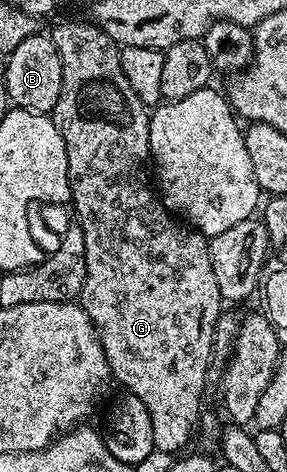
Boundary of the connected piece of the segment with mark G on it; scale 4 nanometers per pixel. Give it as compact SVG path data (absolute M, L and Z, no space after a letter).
M68 19L65 23L57 25L50 31L50 38L58 49L58 57L62 61L62 89L58 101L51 109L52 120L62 133L62 141L66 141L66 161L68 162L68 176L70 177L70 189L72 197L71 206L76 206L78 226L82 229L82 241L86 245L86 281L80 290L79 304L84 308L86 317L90 321L100 344L106 355L106 361L112 370L112 379L120 382L123 390L134 397L138 397L146 410L150 413L151 424L154 431L154 447L157 452L180 451L188 443L192 435L192 422L200 415L200 402L204 399L204 385L208 381L208 366L214 360L214 344L212 338L216 332L216 323L222 314L222 300L218 293L218 281L214 281L214 265L210 261L210 249L208 248L209 236L203 235L185 225L173 212L164 206L158 198L157 192L148 184L148 171L144 166L149 166L150 152L148 142L150 141L150 129L148 120L150 118L149 108L130 89L130 81L126 81L126 73L122 73L120 64L120 47L113 39L106 37L102 29L98 29L91 21L83 23L80 19Z

